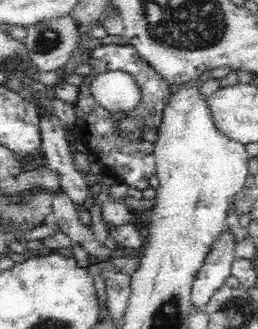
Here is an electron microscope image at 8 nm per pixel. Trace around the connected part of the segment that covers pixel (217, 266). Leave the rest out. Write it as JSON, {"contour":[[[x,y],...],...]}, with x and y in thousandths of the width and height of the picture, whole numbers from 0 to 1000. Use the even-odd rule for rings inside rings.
{"contour":[[[884,696],[837,729],[826,760],[748,854],[736,888],[744,942],[787,942],[818,897],[891,839],[911,739],[907,714]]]}

